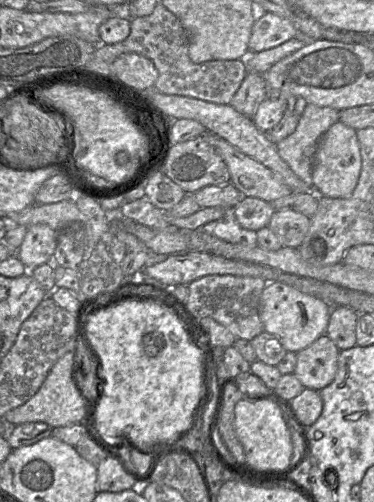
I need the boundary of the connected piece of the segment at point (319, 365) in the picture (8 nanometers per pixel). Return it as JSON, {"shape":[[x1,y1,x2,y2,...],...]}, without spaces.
{"shape":[[325,333,297,353,294,374,304,388,320,391,334,380,339,353,339,348]]}

